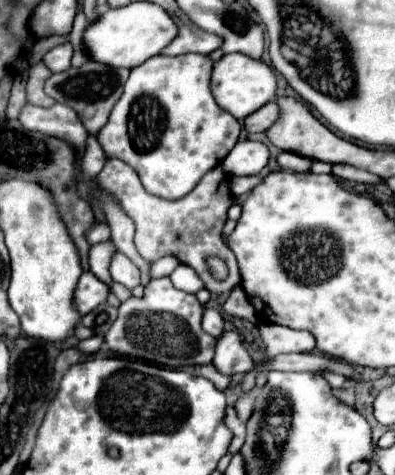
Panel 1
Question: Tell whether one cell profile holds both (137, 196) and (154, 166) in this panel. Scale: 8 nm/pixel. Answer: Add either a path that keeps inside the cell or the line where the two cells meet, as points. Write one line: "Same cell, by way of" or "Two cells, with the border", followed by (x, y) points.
Two cells, with the border (113, 159), (127, 162), (136, 171), (142, 186), (150, 194), (165, 198), (166, 200), (182, 198)

